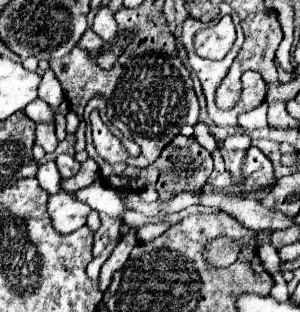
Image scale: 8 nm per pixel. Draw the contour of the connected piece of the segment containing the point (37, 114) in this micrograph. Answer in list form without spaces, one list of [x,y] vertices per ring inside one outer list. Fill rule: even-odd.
[[[35,99],[33,103],[29,103],[23,111],[25,111],[27,117],[33,119],[35,123],[41,123],[41,121],[53,121],[53,113],[51,113],[51,109],[49,109],[47,103],[43,103],[41,99]]]

